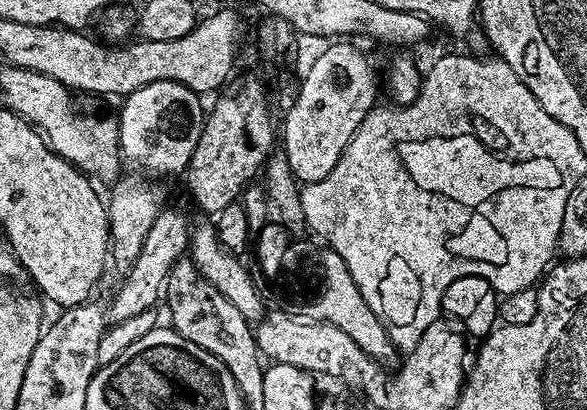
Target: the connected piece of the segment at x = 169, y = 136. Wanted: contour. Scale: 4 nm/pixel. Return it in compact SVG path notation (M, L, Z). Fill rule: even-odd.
M155 81L124 97L121 114L118 115L120 128L120 144L122 157L141 174L149 178L165 178L168 174L180 175L188 168L191 152L195 152L195 144L199 144L199 136L205 127L206 107L201 107L202 95L191 88L171 81Z

